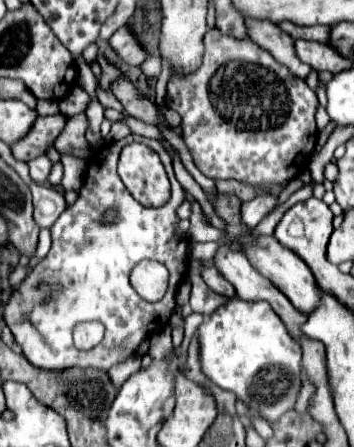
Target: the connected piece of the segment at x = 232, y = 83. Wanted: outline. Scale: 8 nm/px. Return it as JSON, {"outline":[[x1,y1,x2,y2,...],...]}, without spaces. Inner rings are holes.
{"outline":[[208,29,208,33,204,35,204,59,202,59,202,65,196,71,192,71,192,73,186,73,186,75,174,73,174,77,170,77,168,89,166,89,166,107,176,111,182,117,182,125,180,127,182,127,184,143,190,149,196,167,206,177,210,177,214,181,218,181,218,179,222,179,222,181,234,179,238,183,252,185,258,191,258,195,272,195,268,191,272,185,284,187,284,185,288,185,288,181,292,181,302,171,306,171,308,163,310,163,310,157,314,153,314,147,316,147,316,137,318,137,318,129,316,129,316,121,314,121,314,113,316,113,316,107,318,107,316,93,304,83,304,79,298,79,296,75,290,75,288,67,278,63,266,49,258,47,254,41,250,41,250,39,234,39,230,35,222,35,218,29]]}

